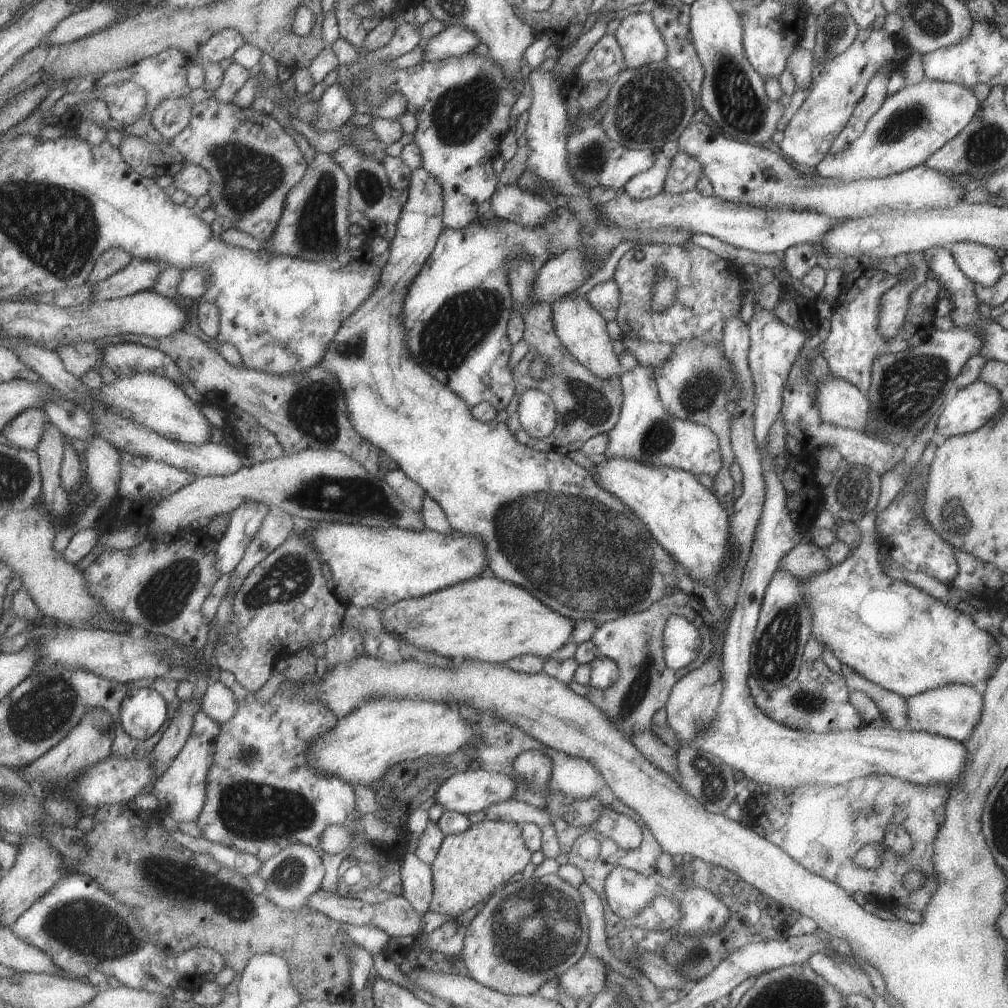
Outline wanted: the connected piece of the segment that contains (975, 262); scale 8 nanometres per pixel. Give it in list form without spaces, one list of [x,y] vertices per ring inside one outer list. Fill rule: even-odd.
[[[955,242],[949,249],[960,270],[975,283],[992,286],[1003,275],[1001,258],[991,246],[975,242]]]

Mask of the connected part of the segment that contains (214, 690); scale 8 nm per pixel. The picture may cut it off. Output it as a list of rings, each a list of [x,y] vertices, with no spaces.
[[[218,679],[212,681],[205,694],[202,710],[223,725],[230,722],[239,713],[239,708],[235,690]]]

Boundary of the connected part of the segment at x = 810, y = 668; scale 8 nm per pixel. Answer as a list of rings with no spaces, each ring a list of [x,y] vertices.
[[[822,659],[818,661],[804,660],[796,680],[793,680],[787,687],[766,692],[759,687],[757,680],[752,675],[748,676],[747,685],[758,708],[772,720],[788,725],[790,728],[806,733],[810,731],[827,733],[829,730],[856,730],[862,724],[861,714],[850,702],[850,690],[845,678],[832,672]]]

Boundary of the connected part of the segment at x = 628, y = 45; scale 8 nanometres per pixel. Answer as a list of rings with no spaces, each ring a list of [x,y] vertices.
[[[650,13],[622,16],[614,35],[625,56],[624,69],[637,69],[667,57],[667,44]]]

